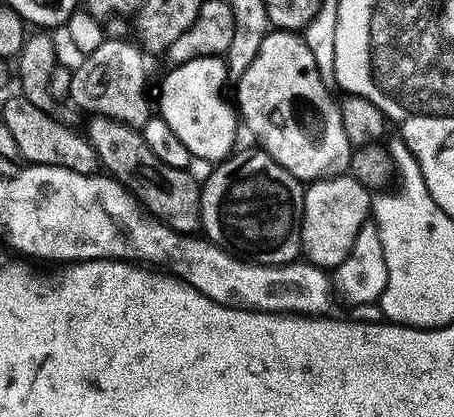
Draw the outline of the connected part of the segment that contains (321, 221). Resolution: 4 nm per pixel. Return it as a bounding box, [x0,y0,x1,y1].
[302,175,372,271]

